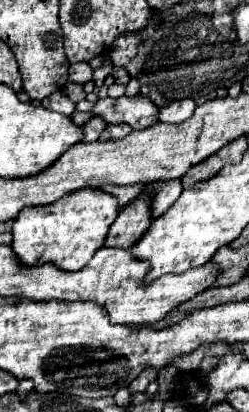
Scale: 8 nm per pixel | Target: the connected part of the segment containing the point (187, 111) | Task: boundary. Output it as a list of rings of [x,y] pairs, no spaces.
[[[184,98],[184,100],[176,100],[164,108],[160,108],[160,114],[158,114],[158,120],[162,122],[184,122],[188,120],[192,114],[194,114],[194,108],[196,108],[196,102],[190,100],[190,98]]]

